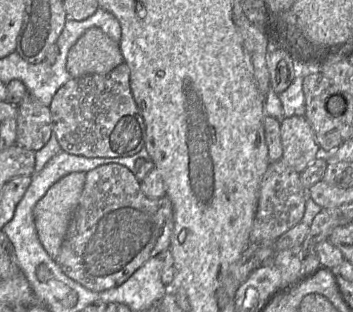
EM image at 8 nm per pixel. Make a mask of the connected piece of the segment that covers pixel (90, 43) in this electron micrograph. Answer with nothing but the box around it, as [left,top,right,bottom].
[66,27,124,79]

